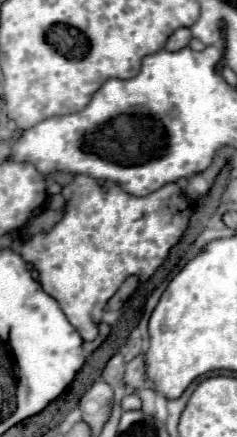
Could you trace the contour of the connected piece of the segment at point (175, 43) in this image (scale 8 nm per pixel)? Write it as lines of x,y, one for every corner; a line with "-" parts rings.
179,28
179,30
175,30
175,32
171,34
171,38
167,40
165,50
177,52
177,50
185,48
185,46
189,44
189,40
191,40
191,32
189,32
189,28

